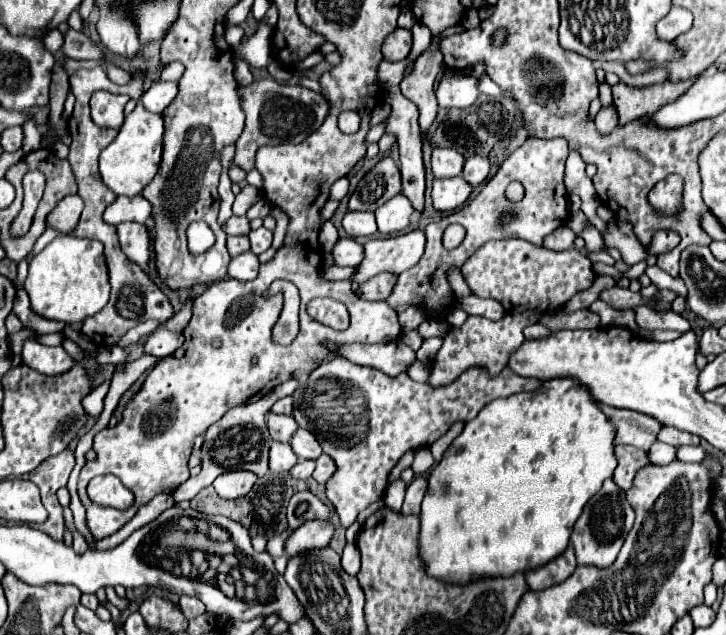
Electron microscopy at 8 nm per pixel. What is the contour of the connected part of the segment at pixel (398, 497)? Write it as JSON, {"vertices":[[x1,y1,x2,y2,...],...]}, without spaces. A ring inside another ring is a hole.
{"vertices":[[395,480,389,488,387,488,387,492,385,492,385,498,383,498,383,502,389,506,389,508,393,508,393,510,401,510,401,504,403,504,403,498,405,498,405,484,403,484,403,480]]}

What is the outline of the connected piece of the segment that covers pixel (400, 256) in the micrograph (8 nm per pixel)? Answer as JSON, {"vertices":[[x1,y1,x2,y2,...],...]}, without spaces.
{"vertices":[[413,230,395,238,369,240,365,244,365,258,353,276,355,282,363,284,381,272,401,274,413,268,425,250,425,234]]}

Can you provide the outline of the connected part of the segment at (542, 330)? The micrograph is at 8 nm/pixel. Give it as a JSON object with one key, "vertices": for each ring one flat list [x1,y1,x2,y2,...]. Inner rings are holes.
{"vertices":[[537,322,537,324,531,324,529,328,525,328,525,332,523,332,523,334,525,334,525,338,527,338,527,340,533,340,533,338,549,336,549,334,551,334,551,330,549,330,549,328,545,328,543,324,539,324,539,322]]}

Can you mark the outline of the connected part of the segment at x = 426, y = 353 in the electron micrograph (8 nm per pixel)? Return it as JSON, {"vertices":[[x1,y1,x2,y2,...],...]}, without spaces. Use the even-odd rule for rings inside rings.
{"vertices":[[433,336,433,338,423,340,423,346,421,346,419,352,417,352,417,360,421,360,421,362,431,362,431,360,435,358,435,354,439,352,441,344,443,344,443,338,441,338,441,336]]}

